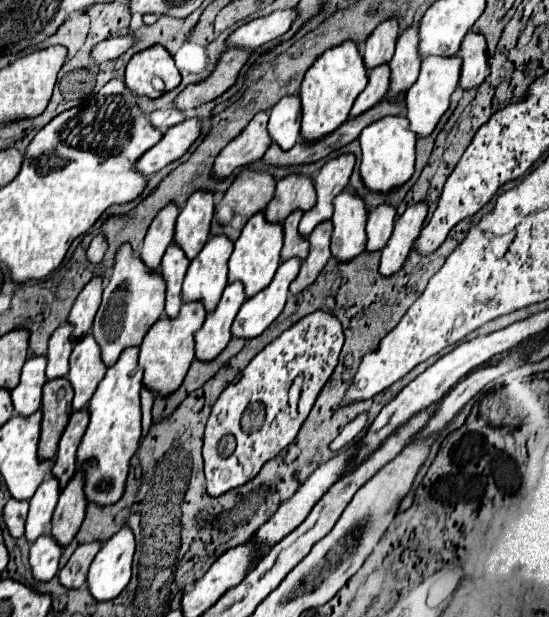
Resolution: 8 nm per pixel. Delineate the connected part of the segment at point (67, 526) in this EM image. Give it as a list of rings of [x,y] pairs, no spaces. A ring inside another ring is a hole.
[[[82,468],[76,470],[74,478],[66,484],[60,494],[58,506],[52,516],[52,536],[58,544],[68,546],[86,516],[86,496],[82,492]]]

